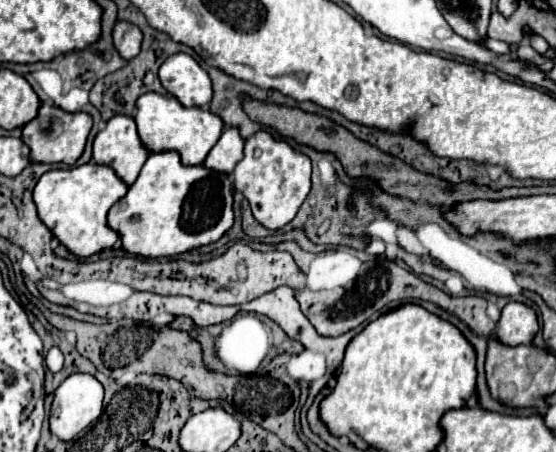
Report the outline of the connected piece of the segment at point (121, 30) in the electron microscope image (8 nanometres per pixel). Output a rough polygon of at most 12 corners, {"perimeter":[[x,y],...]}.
{"perimeter":[[128,21],[114,27],[114,47],[124,59],[140,53],[142,31]]}

